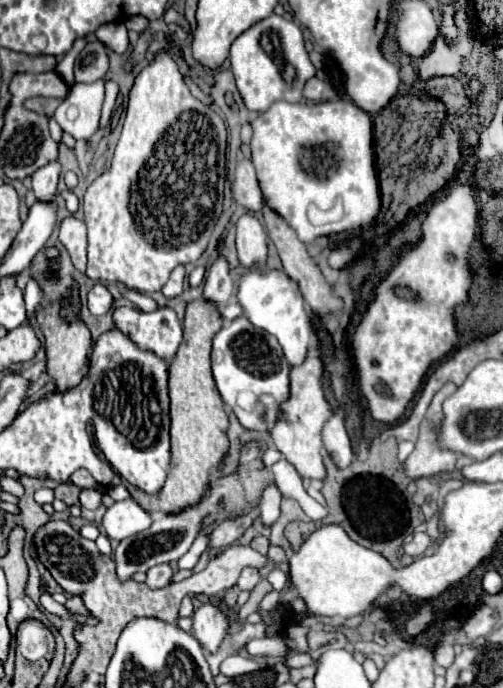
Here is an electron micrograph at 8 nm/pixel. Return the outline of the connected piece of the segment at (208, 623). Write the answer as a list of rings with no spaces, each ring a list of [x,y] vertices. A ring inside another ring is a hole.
[[[201,604],[193,614],[193,636],[207,652],[217,652],[229,630],[229,618],[219,604]]]

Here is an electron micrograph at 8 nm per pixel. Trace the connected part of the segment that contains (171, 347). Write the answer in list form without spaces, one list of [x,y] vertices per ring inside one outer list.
[[[121,306],[115,308],[113,320],[115,326],[125,332],[141,350],[151,350],[167,362],[173,360],[179,344],[183,342],[181,320],[167,306],[155,312],[139,312]]]

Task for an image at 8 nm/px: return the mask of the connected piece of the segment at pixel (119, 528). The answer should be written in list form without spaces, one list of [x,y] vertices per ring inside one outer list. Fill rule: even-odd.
[[[127,498],[107,508],[101,524],[111,540],[121,542],[123,538],[147,530],[151,526],[151,516],[133,498]]]

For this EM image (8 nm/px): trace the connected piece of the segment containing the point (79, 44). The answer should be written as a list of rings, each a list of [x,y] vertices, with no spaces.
[[[86,38],[77,39],[71,50],[64,56],[64,58],[57,64],[56,71],[61,78],[69,85],[75,83],[74,78],[74,65],[75,61],[80,54],[81,50],[87,45]]]

